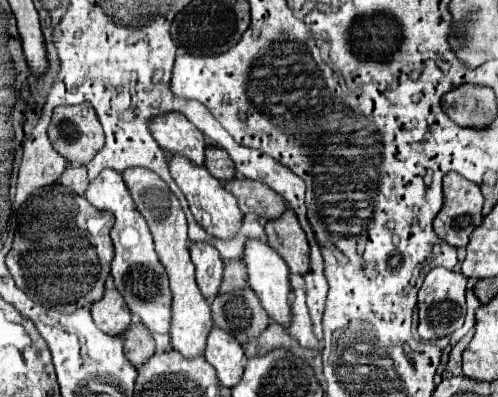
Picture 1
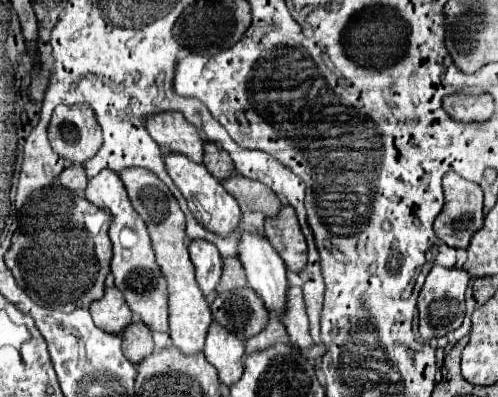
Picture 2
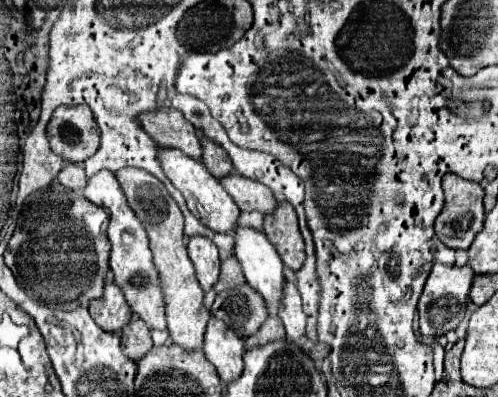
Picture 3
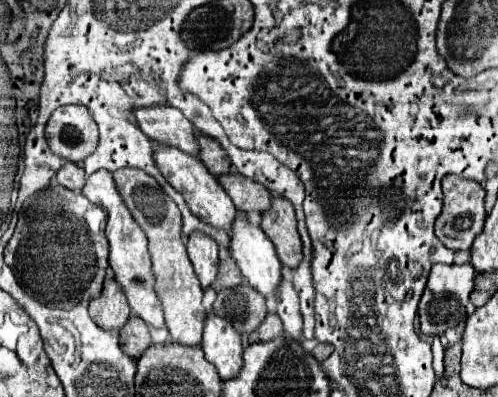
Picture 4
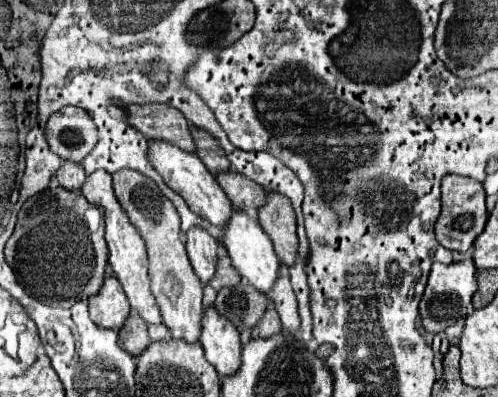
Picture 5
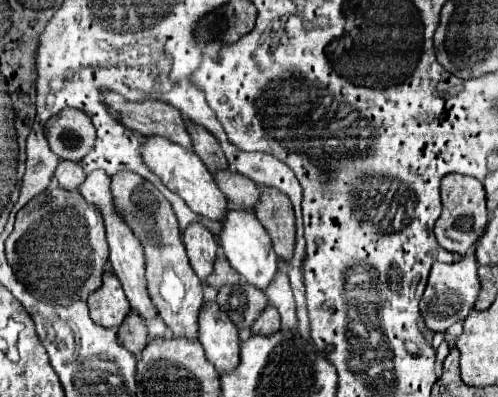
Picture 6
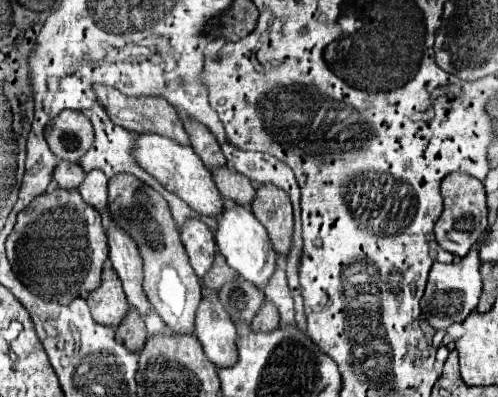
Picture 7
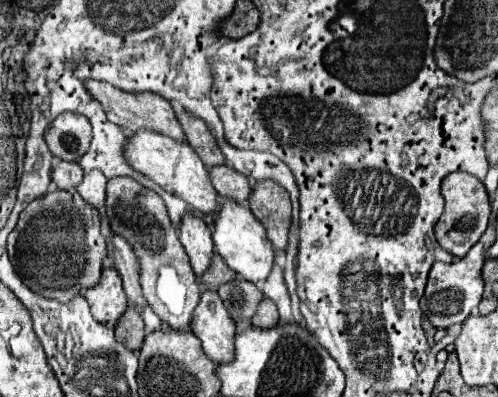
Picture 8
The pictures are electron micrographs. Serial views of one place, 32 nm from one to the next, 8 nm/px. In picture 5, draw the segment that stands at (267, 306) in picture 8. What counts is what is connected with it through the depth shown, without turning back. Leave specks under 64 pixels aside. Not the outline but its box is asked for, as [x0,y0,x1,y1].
[252,308,282,336]

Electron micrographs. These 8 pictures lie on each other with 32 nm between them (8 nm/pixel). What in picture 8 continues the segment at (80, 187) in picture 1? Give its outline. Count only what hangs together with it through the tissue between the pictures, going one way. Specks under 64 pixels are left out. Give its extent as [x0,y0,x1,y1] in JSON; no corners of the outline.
[50,160,84,190]

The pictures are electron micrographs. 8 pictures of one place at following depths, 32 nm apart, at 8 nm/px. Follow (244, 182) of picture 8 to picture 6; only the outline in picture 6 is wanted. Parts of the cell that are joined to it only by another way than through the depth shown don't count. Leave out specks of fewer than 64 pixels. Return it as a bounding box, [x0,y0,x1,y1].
[214,170,260,208]

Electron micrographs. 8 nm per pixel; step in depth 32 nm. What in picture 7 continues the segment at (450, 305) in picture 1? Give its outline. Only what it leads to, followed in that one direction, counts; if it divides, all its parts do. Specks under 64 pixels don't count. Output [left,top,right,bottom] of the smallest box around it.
[420,242,482,330]

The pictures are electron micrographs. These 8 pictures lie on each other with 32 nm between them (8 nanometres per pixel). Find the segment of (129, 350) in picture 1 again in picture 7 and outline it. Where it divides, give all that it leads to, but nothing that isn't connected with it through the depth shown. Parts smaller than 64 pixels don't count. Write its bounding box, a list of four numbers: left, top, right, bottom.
[116,308,148,352]

